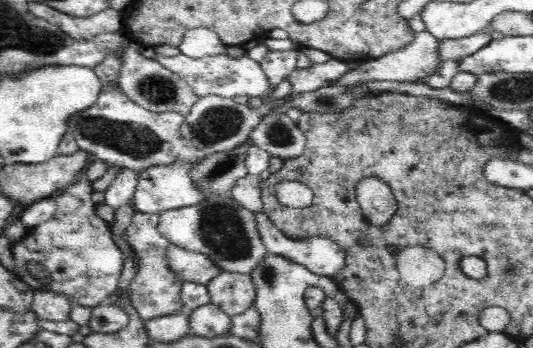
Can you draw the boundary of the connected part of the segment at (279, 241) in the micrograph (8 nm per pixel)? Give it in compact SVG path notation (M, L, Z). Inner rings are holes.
M266 213L255 215L268 255L286 257L320 276L332 277L342 270L346 251L338 243L320 237L306 240L288 239L276 225L272 224Z

